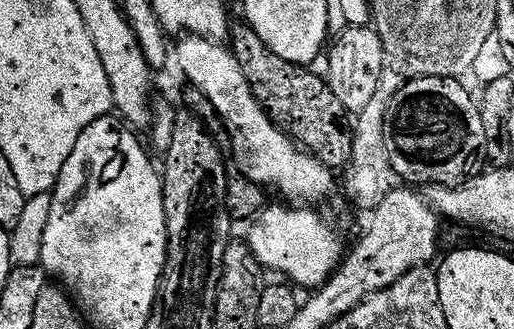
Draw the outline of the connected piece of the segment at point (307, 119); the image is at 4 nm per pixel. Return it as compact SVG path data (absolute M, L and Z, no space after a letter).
M246 24L230 31L229 49L241 64L253 96L263 105L271 121L328 166L345 167L350 160L352 131L336 91L327 87L306 65L281 60Z

